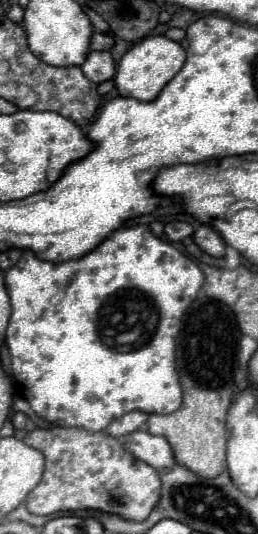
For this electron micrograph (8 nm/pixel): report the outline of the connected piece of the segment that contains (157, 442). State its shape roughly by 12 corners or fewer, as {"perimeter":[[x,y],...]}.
{"perimeter":[[137,430],[121,444],[157,470],[175,464],[169,442]]}

